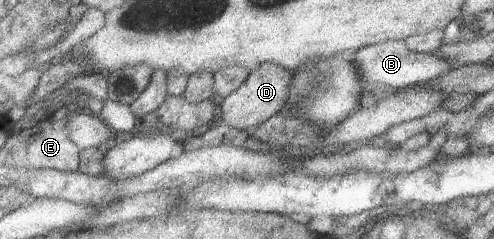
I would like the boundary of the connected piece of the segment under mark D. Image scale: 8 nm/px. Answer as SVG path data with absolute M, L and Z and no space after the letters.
M263 63L250 72L249 78L239 90L228 96L219 106L219 121L244 132L251 132L259 123L285 110L290 100L295 70L275 63Z

